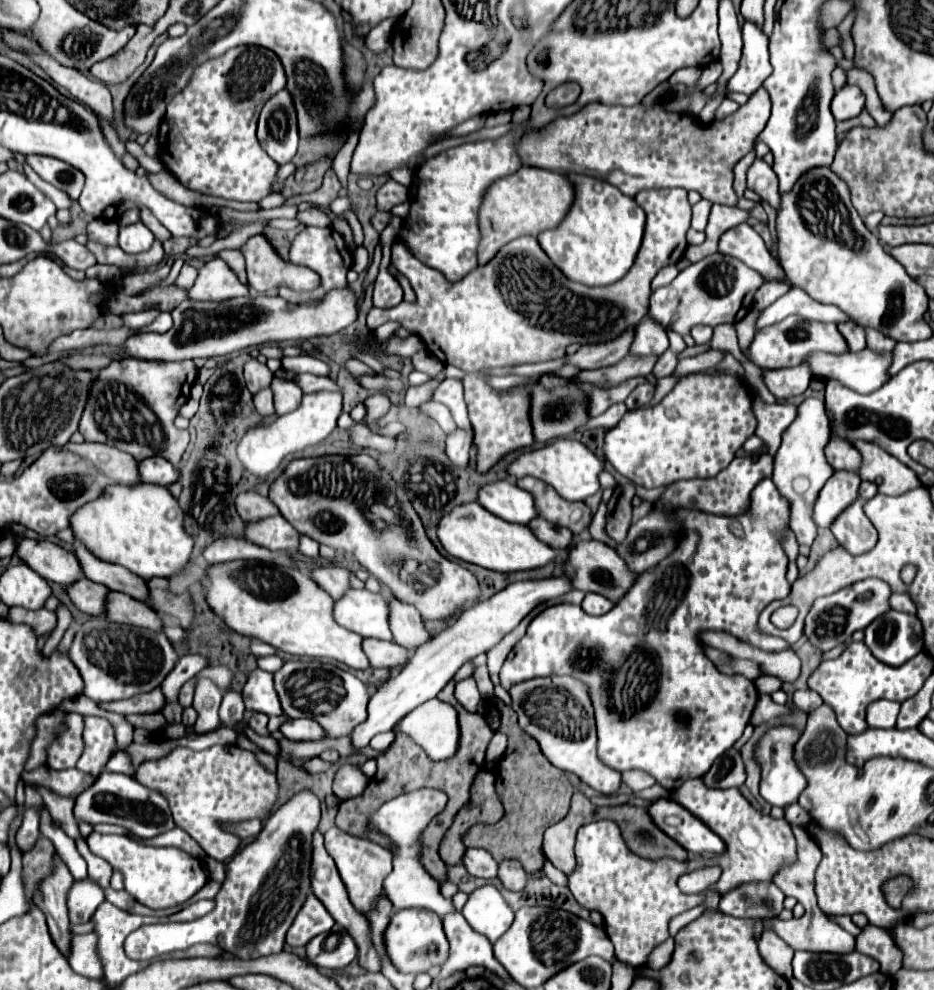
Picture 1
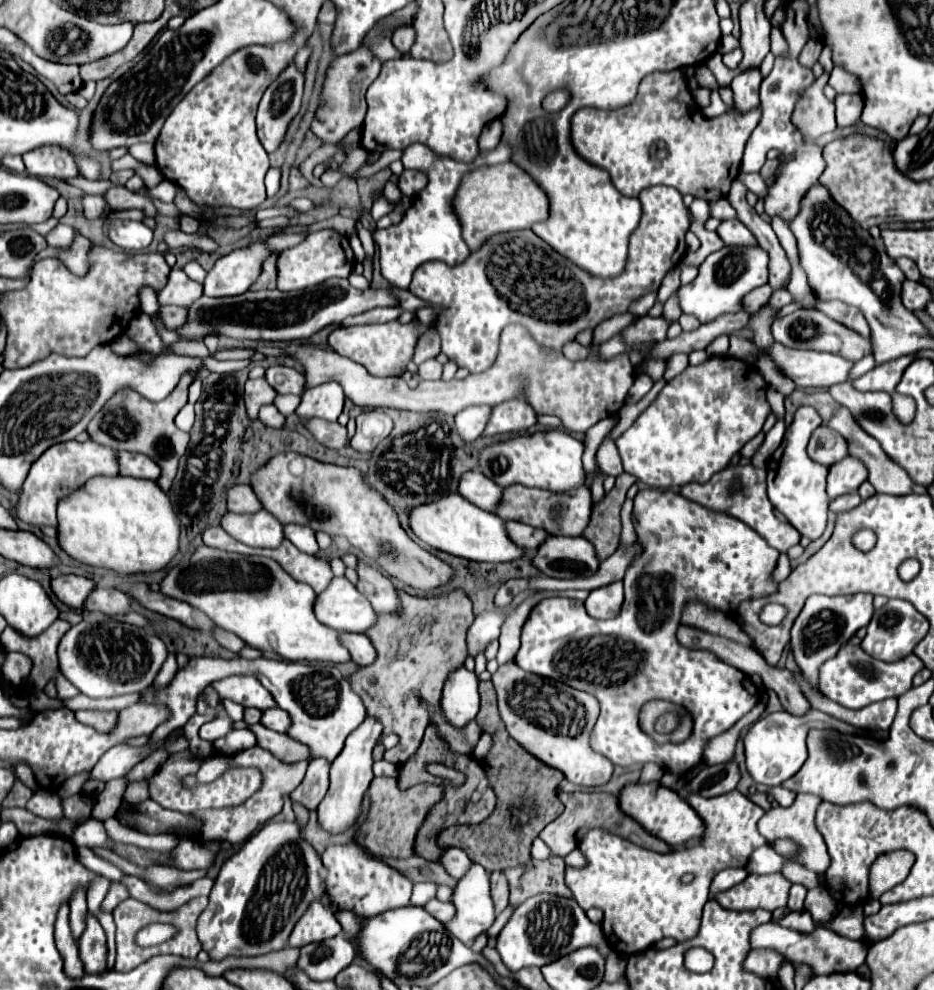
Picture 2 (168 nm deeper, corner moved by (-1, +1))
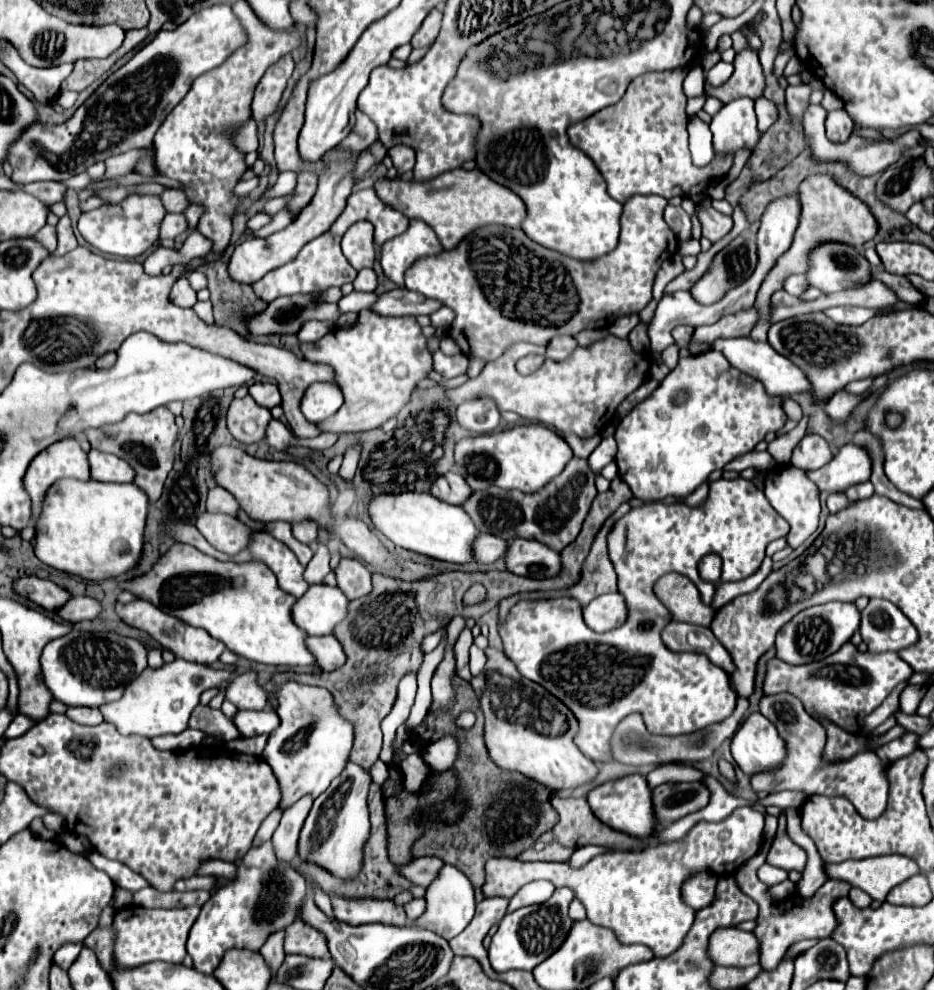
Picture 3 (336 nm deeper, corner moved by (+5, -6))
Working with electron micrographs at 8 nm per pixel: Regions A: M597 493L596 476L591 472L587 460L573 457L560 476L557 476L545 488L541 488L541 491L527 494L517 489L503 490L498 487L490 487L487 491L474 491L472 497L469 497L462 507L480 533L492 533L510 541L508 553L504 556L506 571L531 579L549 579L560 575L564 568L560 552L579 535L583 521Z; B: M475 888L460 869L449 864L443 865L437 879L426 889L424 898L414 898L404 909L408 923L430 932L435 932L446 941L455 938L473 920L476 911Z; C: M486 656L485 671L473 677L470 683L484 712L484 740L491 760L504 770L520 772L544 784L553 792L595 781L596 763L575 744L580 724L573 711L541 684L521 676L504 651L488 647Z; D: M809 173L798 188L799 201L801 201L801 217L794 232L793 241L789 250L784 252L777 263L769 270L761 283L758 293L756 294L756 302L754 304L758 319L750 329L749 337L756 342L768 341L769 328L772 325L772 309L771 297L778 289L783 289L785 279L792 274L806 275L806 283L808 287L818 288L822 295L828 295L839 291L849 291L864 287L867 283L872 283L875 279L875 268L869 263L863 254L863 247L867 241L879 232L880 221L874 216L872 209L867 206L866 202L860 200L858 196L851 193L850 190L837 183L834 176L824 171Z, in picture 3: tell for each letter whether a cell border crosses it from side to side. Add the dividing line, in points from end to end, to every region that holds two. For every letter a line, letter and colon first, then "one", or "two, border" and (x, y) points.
A: two, border (510, 541), (517, 537), (532, 538), (546, 543), (559, 553)
B: two, border (424, 898), (426, 903), (424, 912), (411, 922)
C: one
D: two, border (861, 248), (846, 243), (843, 240), (820, 240), (807, 254), (805, 273)

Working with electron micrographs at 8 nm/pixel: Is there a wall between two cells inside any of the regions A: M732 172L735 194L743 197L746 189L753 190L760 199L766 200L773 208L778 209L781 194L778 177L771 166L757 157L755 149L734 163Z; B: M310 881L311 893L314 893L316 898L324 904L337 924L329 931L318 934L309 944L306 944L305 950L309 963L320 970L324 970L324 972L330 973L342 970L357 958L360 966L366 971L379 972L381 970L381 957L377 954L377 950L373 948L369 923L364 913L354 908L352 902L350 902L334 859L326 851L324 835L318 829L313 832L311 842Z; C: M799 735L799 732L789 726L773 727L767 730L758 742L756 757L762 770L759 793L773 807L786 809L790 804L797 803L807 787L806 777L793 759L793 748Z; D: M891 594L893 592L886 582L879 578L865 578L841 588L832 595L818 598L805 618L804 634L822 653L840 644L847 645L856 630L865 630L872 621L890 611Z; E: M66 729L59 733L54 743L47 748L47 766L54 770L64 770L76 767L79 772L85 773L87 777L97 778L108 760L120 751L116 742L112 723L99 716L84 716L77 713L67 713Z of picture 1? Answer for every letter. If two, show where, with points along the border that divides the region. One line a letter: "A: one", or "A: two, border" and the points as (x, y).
A: two, border (757, 157), (746, 171), (747, 188)
B: two, border (337, 923), (355, 941), (357, 957)
C: one
D: one
E: two, border (85, 717), (82, 731), (83, 749), (75, 766)

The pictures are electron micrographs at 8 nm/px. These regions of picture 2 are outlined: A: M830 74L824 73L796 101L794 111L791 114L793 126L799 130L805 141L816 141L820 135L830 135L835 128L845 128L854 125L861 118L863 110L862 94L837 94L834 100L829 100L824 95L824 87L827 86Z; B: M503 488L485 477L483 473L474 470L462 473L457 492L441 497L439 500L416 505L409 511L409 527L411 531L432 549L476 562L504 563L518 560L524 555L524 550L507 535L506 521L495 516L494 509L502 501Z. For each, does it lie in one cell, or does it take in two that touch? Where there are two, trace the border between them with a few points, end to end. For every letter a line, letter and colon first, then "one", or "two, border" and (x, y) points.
A: two, border (834, 100), (835, 123), (837, 127)
B: two, border (457, 492), (481, 508), (493, 512)

